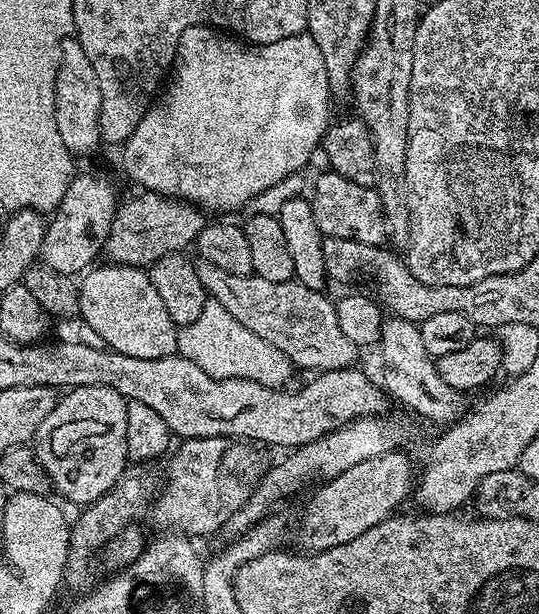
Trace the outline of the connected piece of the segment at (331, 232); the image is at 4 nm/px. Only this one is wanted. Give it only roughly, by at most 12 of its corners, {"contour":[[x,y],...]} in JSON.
{"contour":[[338,172],[310,195],[328,238],[387,242],[378,189]]}

